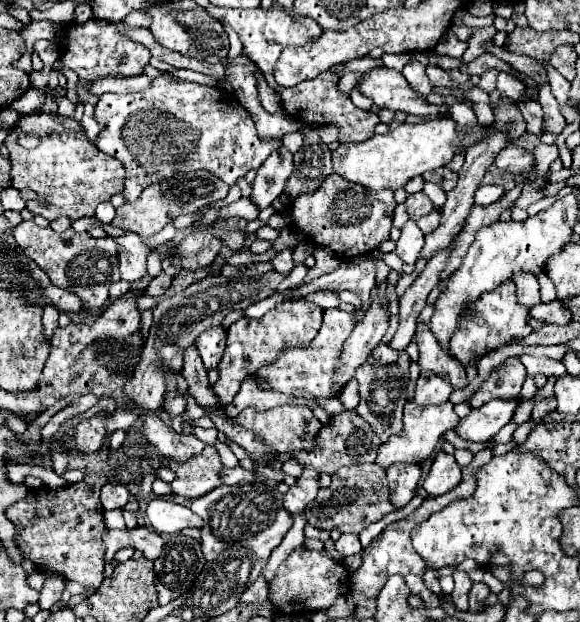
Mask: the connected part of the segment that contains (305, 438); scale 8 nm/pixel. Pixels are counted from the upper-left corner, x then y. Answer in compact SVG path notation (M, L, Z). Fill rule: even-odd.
M284 405L280 409L264 411L264 413L254 411L254 407L248 407L234 421L254 431L256 435L262 435L262 439L266 439L266 443L270 443L270 447L274 447L274 451L278 453L312 451L316 447L316 435L322 429L320 421L314 417L314 413L308 407L292 407L292 405Z

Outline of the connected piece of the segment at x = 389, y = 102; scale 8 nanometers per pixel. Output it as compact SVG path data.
M388 67L372 69L364 73L364 77L358 81L360 91L374 101L378 107L388 107L394 111L404 111L412 115L442 115L448 117L448 107L436 107L426 101L426 97L418 95L408 81Z

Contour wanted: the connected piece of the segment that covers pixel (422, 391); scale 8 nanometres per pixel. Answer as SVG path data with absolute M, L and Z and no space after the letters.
M422 371L418 377L414 403L418 403L418 405L442 405L448 401L450 393L452 393L450 383L430 375L430 371Z

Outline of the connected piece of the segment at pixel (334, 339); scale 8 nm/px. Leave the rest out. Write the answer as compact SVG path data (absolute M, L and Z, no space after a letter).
M326 309L324 311L324 323L318 335L306 345L306 347L288 347L284 349L278 359L270 365L264 365L262 371L258 369L256 379L258 383L268 385L268 389L290 395L296 389L302 389L314 397L330 397L330 379L334 375L334 359L338 359L338 351L354 329L354 323L350 319L350 313L340 309Z

